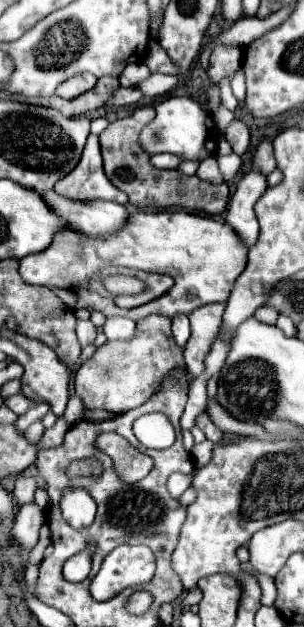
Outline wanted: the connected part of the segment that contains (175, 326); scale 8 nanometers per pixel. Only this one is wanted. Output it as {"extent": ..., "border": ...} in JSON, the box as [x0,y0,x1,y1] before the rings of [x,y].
{"extent":[172,314,190,348],"border":[[[178,314],[172,318],[172,332],[174,332],[174,340],[180,348],[184,348],[188,336],[190,336],[190,324],[188,318],[184,314]]]}

